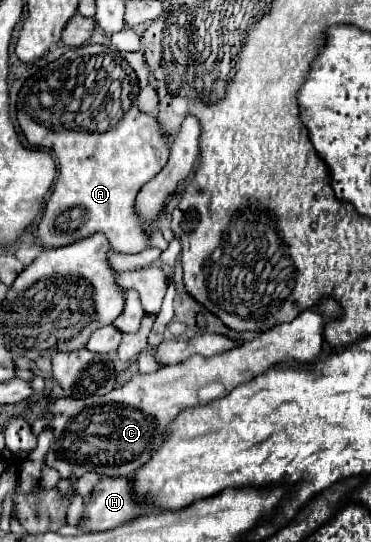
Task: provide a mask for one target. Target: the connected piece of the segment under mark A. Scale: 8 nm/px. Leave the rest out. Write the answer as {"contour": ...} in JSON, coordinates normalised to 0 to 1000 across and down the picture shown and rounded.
{"contour":[[[283,83],[186,90],[62,153],[46,183],[51,234],[84,268],[111,268],[143,279],[143,286],[154,279],[164,304],[143,360],[127,371],[94,430],[121,452],[191,452],[197,445],[245,437],[261,426],[294,437],[305,463],[369,467],[407,452],[407,426],[391,419],[364,386],[364,363],[375,349],[434,315],[434,304],[450,301],[461,256],[439,245],[439,238],[429,238],[423,216],[396,212],[369,197],[369,179],[375,149],[364,131],[326,109],[326,101],[299,101],[299,87]]]}

